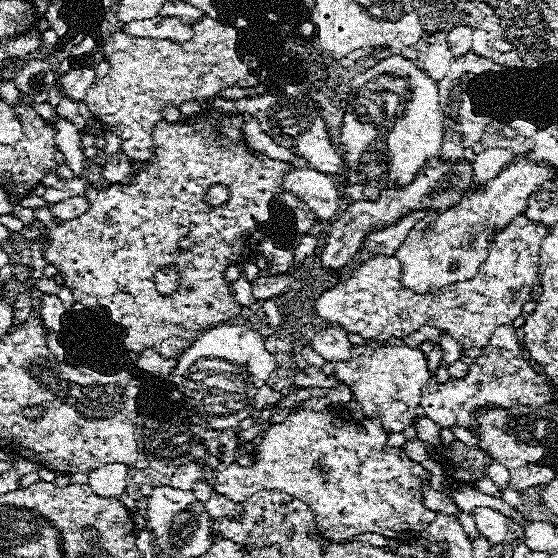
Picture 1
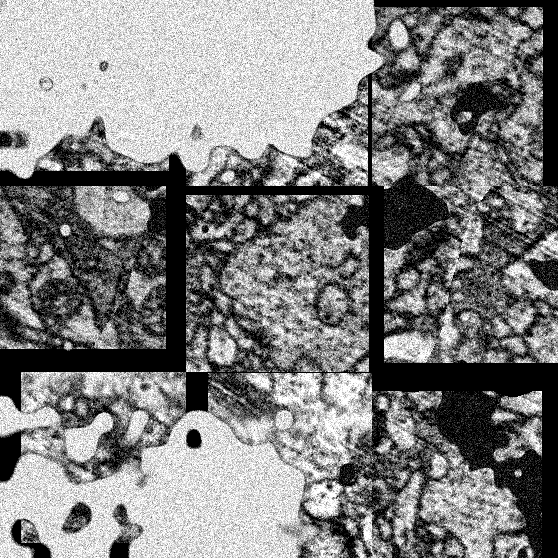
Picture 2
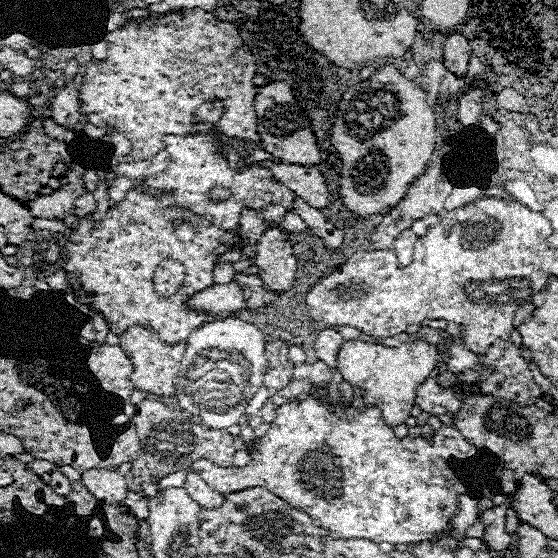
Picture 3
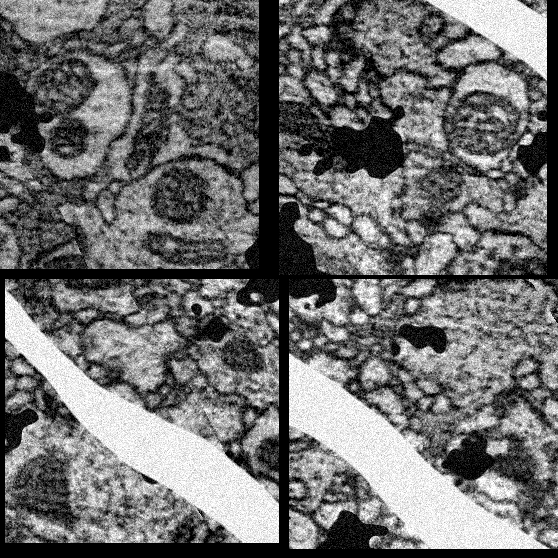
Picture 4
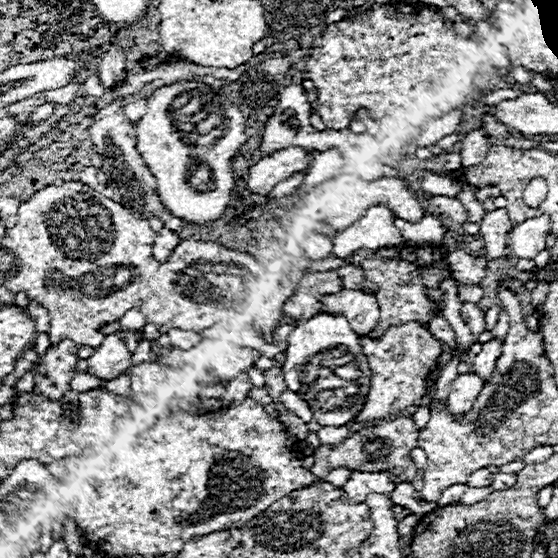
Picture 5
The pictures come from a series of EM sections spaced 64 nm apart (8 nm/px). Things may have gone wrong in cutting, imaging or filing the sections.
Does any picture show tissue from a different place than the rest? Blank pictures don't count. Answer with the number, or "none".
none

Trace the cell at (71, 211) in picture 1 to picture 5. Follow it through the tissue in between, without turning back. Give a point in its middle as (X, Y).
(452, 207)

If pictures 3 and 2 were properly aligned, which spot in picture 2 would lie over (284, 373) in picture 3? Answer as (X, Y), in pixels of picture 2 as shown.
(475, 347)

